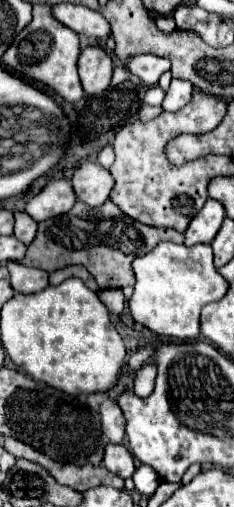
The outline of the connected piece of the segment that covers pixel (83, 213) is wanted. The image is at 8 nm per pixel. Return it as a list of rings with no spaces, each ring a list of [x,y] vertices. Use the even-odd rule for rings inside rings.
[[[110,200],[102,204],[100,208],[88,208],[86,204],[76,202],[76,206],[64,216],[38,224],[38,234],[34,242],[28,246],[28,252],[22,264],[40,268],[46,272],[56,272],[64,266],[80,264],[94,276],[96,282],[104,282],[104,284],[112,282],[110,286],[100,286],[102,290],[124,288],[134,284],[134,274],[130,268],[132,260],[148,254],[158,242],[164,242],[164,240],[182,244],[184,234],[172,228],[152,228],[136,220],[130,220]],[[120,220],[122,220],[122,232],[120,232]]]

